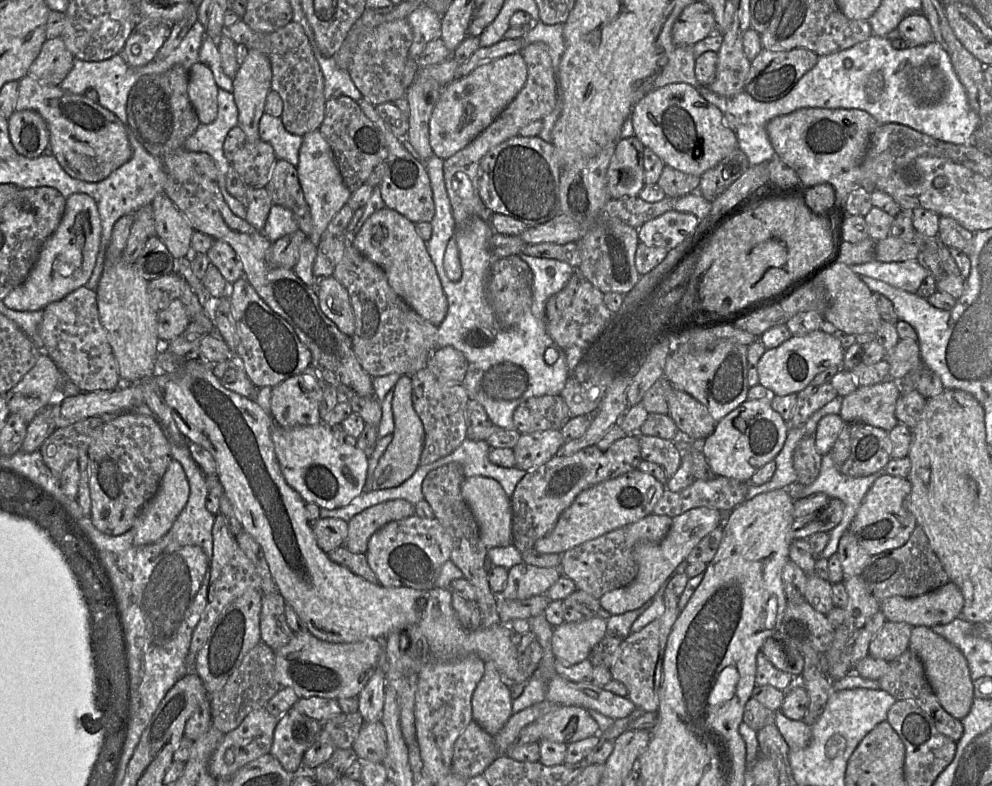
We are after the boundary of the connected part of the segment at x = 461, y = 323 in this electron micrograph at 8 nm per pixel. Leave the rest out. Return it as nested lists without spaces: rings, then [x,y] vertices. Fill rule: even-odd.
[[[432,155],[426,164],[435,204],[435,215],[430,222],[432,236],[426,246],[448,301],[447,314],[437,327],[437,347],[452,346],[463,353],[468,368],[462,385],[469,400],[476,400],[481,404],[494,426],[513,430],[516,429],[513,413],[522,402],[531,397],[560,395],[572,372],[567,364],[567,353],[561,352],[557,359],[555,352],[558,345],[545,332],[545,305],[552,295],[565,287],[575,269],[557,259],[537,258],[520,253],[518,256],[533,272],[532,308],[517,326],[512,329],[502,328],[486,292],[488,273],[495,261],[489,249],[489,241],[494,233],[490,218],[486,222],[475,217],[466,226],[456,229],[443,166],[444,160],[436,155]],[[453,236],[462,267],[462,276],[458,281],[451,281],[444,269],[446,247]]]

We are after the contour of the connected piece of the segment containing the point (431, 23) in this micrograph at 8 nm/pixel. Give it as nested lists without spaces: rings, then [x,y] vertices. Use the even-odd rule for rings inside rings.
[[[421,6],[407,17],[407,21],[412,29],[408,57],[416,60],[428,42],[441,38],[441,15],[428,6]]]

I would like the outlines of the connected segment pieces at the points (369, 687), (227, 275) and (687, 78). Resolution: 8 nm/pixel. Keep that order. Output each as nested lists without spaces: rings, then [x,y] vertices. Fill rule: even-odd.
[[[378,667],[357,696],[358,711],[362,715],[364,723],[379,721],[383,712],[385,701],[386,675],[382,667]]]
[[[214,240],[206,255],[210,263],[218,268],[223,278],[230,285],[245,276],[240,258],[227,243],[221,240]]]
[[[677,45],[668,56],[667,63],[661,68],[653,79],[653,87],[659,88],[670,83],[687,83],[694,87],[702,86],[698,84],[695,76],[695,57],[693,45]]]

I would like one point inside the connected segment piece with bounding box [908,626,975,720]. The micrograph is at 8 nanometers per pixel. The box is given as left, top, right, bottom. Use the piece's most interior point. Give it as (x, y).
(946, 669)

